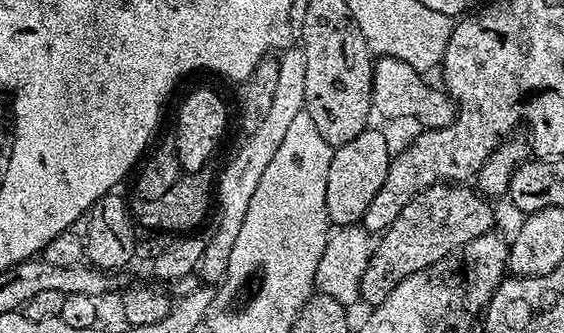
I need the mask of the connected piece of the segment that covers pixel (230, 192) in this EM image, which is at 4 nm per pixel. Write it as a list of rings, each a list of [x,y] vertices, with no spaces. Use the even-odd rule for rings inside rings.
[[[292,44],[279,55],[278,80],[270,109],[258,124],[258,128],[247,135],[248,139],[237,148],[236,155],[225,164],[224,171],[215,179],[214,210],[220,215],[216,218],[216,231],[210,236],[207,235],[204,255],[198,267],[198,274],[206,281],[212,282],[211,284],[219,283],[227,275],[230,252],[234,249],[234,240],[238,240],[238,231],[242,228],[246,208],[250,206],[250,196],[254,196],[254,188],[262,178],[266,164],[270,164],[278,144],[282,142],[286,128],[290,128],[290,120],[294,120],[294,116],[298,116],[304,110],[305,96],[306,56],[299,45]]]

